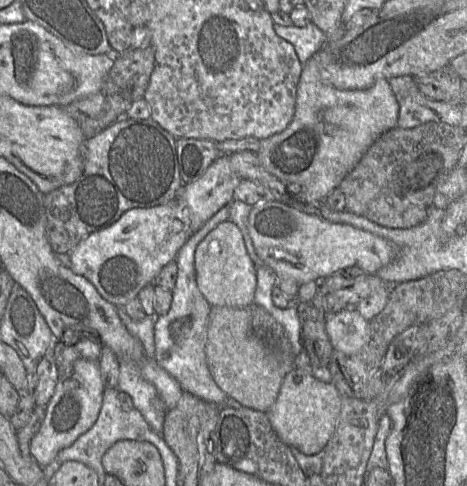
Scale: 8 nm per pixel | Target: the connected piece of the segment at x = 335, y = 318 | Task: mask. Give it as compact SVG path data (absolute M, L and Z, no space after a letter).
M354 307L328 315L325 329L334 350L346 355L358 353L370 338L369 321Z

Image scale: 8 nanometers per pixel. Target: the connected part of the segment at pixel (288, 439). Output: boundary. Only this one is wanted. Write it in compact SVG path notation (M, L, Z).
M294 368L284 377L278 397L266 414L273 430L284 444L305 455L315 455L326 447L334 433L340 415L341 399L342 396L332 382L321 382L311 374Z

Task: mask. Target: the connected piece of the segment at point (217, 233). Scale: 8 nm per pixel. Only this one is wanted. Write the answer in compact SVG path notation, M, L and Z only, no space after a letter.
M229 219L219 223L199 243L194 267L197 286L211 307L247 308L254 304L257 266L247 252L241 231Z

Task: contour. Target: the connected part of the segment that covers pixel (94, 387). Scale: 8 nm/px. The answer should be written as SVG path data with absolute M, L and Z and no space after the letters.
M79 358L72 375L58 381L53 397L46 406L44 421L30 443L32 458L42 467L54 461L59 452L73 444L96 422L103 401L104 384L98 362Z

